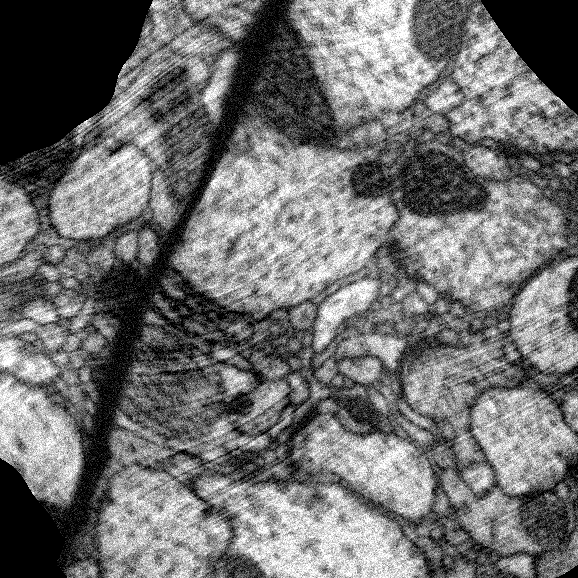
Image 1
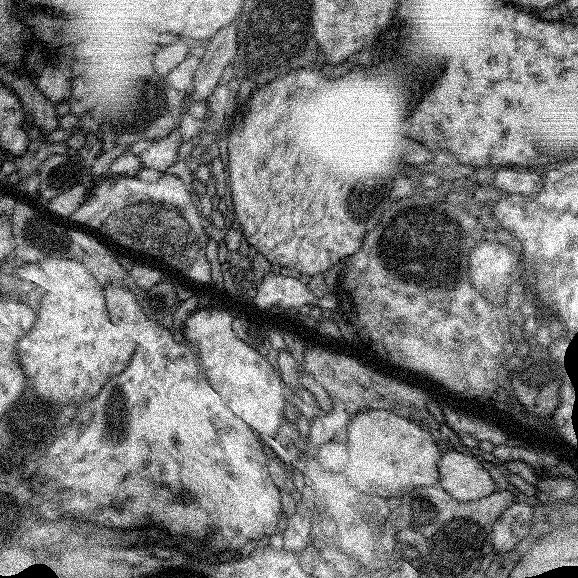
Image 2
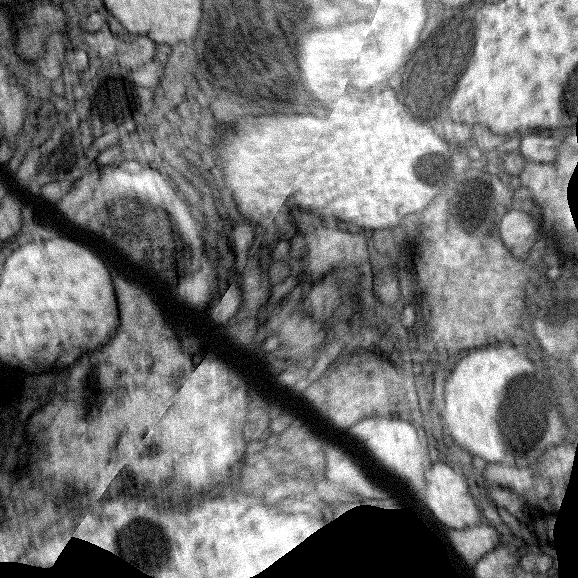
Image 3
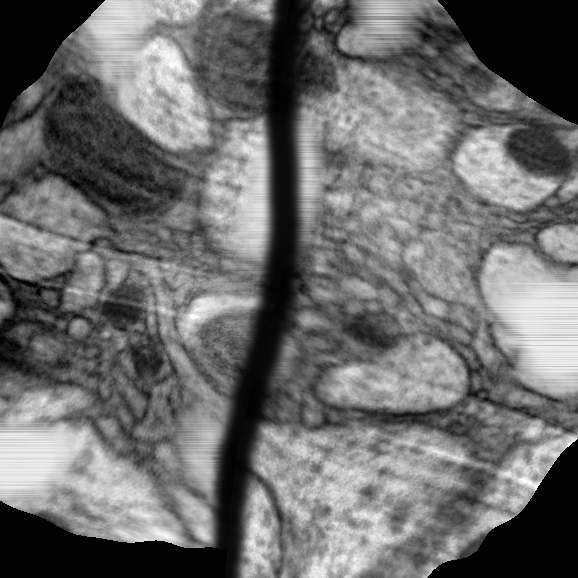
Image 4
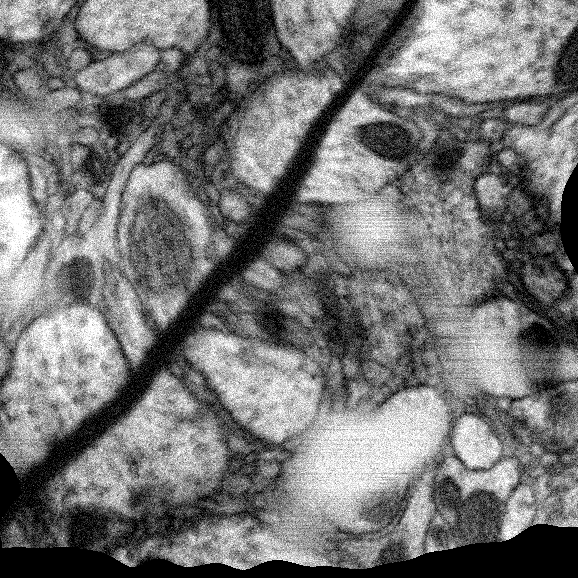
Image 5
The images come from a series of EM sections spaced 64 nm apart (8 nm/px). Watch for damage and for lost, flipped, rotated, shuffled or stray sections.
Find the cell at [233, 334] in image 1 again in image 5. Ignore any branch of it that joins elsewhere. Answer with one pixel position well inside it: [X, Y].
[232, 205]

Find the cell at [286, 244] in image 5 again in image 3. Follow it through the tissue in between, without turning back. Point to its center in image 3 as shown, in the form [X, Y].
[324, 298]

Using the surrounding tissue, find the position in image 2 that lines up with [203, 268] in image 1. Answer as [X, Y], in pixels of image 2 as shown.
[241, 163]

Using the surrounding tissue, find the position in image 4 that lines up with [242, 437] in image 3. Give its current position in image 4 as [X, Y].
[457, 435]

